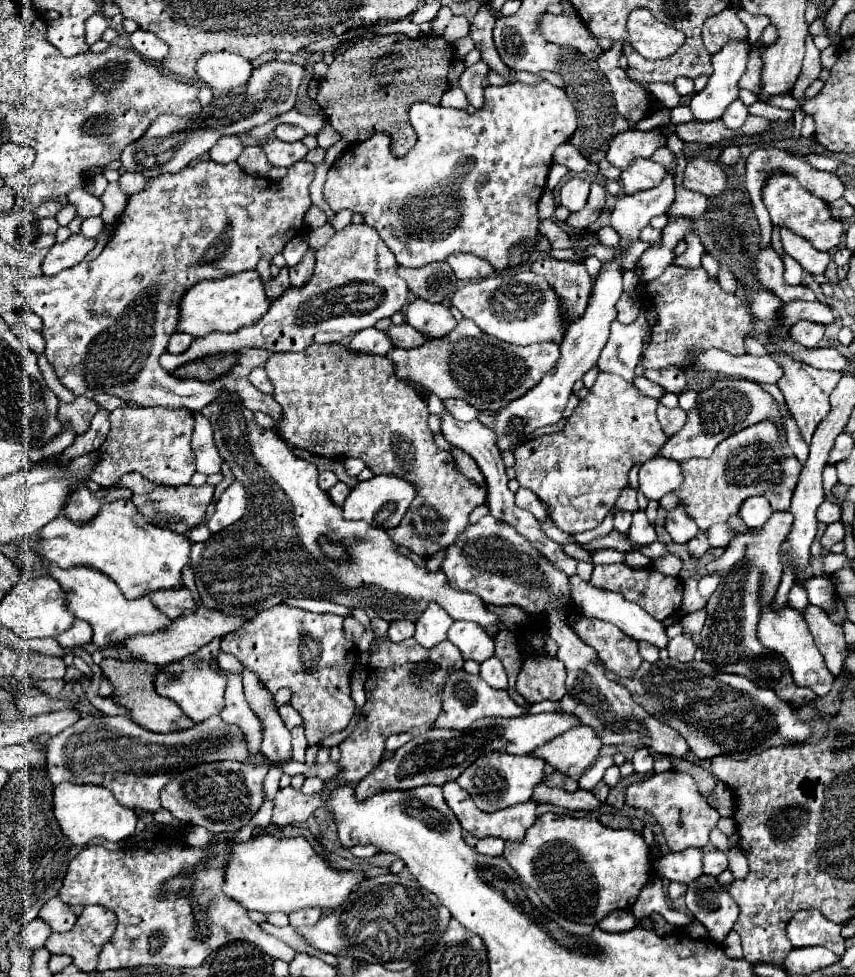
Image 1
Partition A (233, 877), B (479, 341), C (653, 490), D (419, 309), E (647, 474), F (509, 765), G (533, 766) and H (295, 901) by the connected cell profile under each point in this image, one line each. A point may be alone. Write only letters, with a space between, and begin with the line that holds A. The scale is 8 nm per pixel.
A H
B
C E
D
F G

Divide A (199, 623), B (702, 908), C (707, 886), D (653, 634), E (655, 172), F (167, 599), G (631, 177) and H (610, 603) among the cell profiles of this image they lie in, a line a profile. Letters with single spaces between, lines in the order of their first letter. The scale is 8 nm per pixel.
A
B C
D H
E G
F

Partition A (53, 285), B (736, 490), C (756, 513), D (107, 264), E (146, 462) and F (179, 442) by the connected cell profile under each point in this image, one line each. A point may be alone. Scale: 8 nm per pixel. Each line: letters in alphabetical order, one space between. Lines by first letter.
A D
B
C
E F

